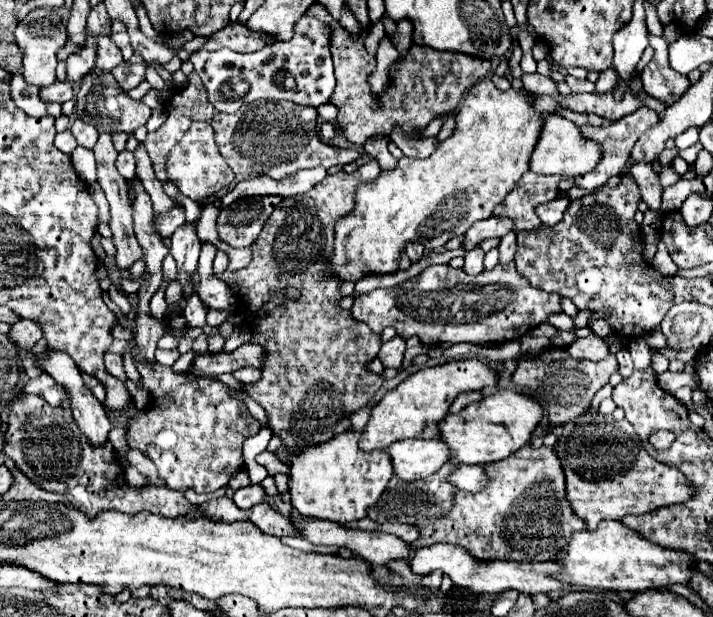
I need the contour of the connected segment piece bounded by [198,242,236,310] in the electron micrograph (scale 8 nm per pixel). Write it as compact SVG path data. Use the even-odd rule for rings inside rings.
M202 242L202 252L200 252L200 262L198 262L198 274L200 274L200 288L198 296L208 308L216 310L234 310L236 298L232 296L230 290L226 290L224 284L220 284L212 272L212 260L216 256L218 248L210 242Z

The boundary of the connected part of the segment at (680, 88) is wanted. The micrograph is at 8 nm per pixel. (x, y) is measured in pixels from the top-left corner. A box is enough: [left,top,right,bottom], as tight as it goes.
[640,36,690,106]

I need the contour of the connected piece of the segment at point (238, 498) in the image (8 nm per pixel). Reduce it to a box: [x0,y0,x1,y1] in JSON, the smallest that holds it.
[234,484,264,508]

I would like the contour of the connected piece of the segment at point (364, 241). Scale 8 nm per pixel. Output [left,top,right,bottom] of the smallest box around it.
[332,78,548,282]

